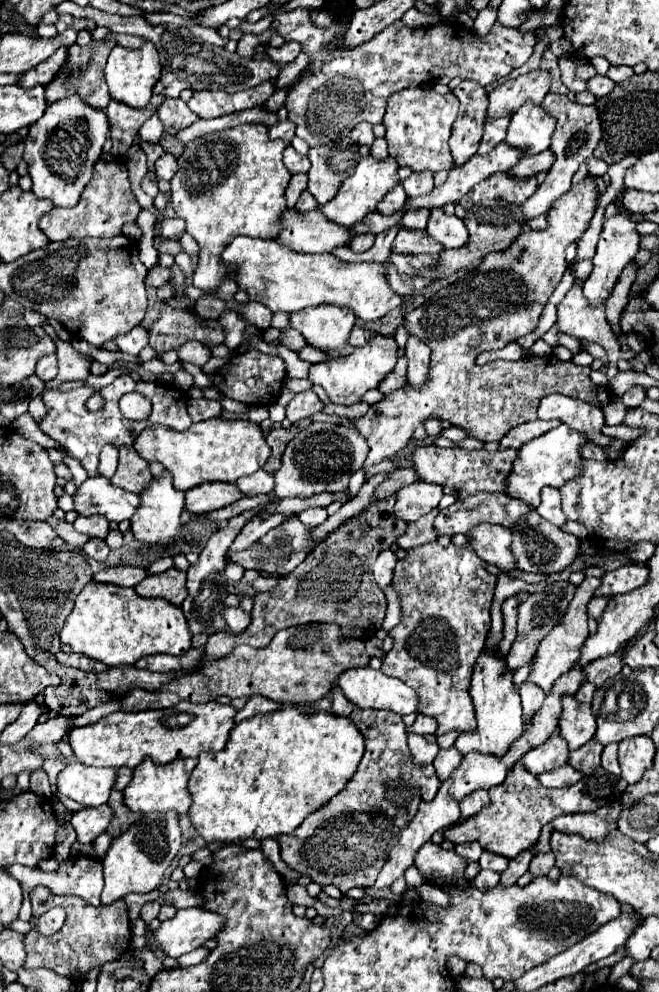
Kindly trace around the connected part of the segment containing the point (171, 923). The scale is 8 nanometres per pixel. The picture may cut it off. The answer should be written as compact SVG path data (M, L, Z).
M200 907L180 909L174 919L162 921L158 931L154 931L154 943L164 957L178 959L216 937L220 927L224 927L224 917L218 917L216 913L208 913Z

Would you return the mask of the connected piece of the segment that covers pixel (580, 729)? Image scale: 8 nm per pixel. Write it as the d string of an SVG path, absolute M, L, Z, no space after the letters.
M564 695L562 713L558 717L560 737L566 739L568 749L578 749L586 745L596 733L596 719L588 703L578 703L574 697Z

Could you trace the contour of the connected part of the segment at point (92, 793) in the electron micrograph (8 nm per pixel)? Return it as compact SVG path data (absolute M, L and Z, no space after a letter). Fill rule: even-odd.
M82 763L66 765L58 775L58 791L84 807L100 807L108 801L116 783L116 769L96 769Z

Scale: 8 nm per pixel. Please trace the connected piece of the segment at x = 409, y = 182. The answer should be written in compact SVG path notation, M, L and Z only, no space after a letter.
M420 171L420 173L412 173L408 179L402 181L404 191L408 197L416 197L416 195L428 195L428 191L434 189L434 179L432 179L432 171Z

